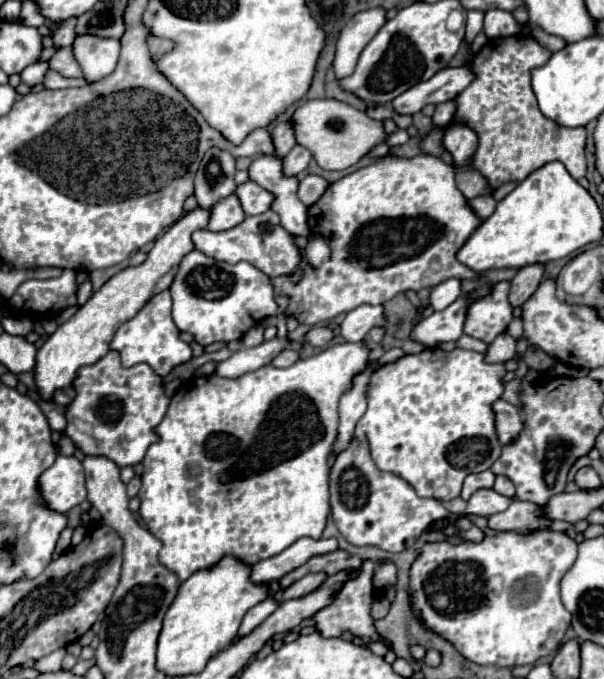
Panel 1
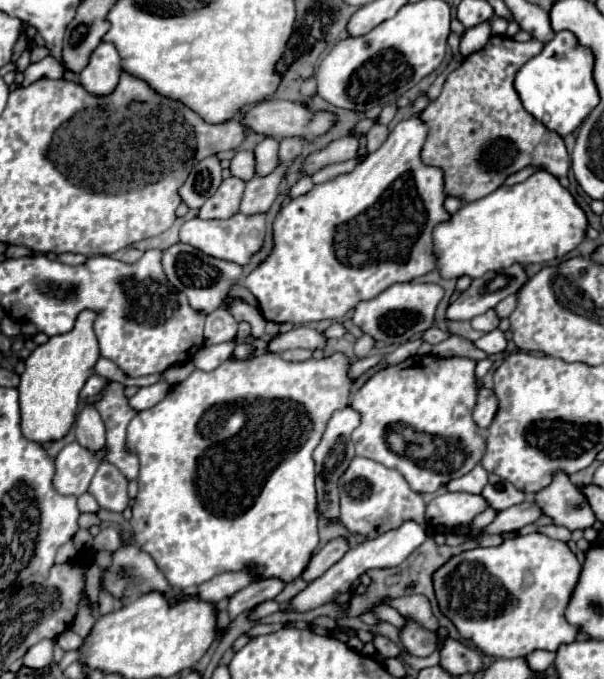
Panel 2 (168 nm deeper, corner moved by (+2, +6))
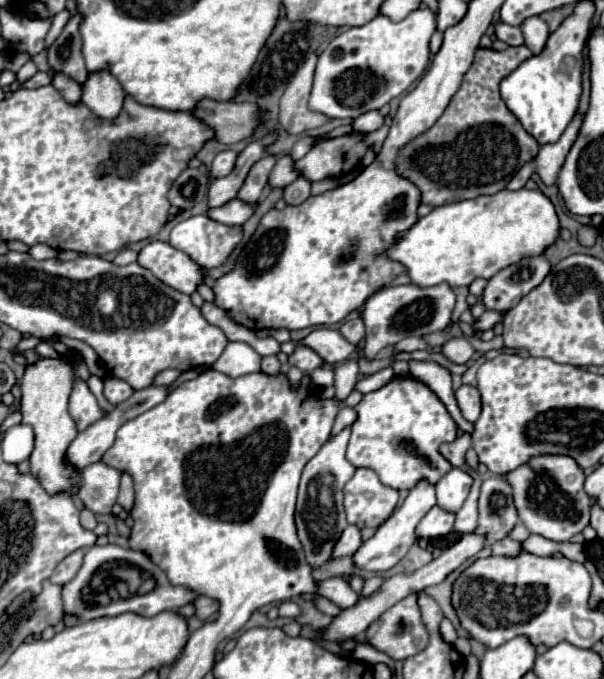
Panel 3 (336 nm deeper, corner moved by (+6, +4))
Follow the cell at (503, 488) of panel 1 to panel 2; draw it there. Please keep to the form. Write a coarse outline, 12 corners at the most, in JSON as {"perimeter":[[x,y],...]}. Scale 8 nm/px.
{"perimeter":[[489,475],[481,495],[497,511],[529,499],[499,475]]}

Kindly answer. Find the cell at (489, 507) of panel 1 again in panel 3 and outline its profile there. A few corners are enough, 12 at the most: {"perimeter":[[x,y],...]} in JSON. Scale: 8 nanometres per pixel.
{"perimeter":[[433,507],[417,525],[417,537],[445,537],[453,513]]}

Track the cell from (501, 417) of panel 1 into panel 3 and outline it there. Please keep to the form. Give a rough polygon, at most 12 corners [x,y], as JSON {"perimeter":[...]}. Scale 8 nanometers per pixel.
{"perimeter":[[471,385],[455,389],[461,415],[475,423],[481,395]]}

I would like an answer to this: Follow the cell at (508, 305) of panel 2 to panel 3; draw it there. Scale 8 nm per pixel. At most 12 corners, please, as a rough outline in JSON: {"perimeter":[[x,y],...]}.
{"perimeter":[[485,311],[475,319],[475,327],[479,331],[493,329],[499,321],[497,311]]}

